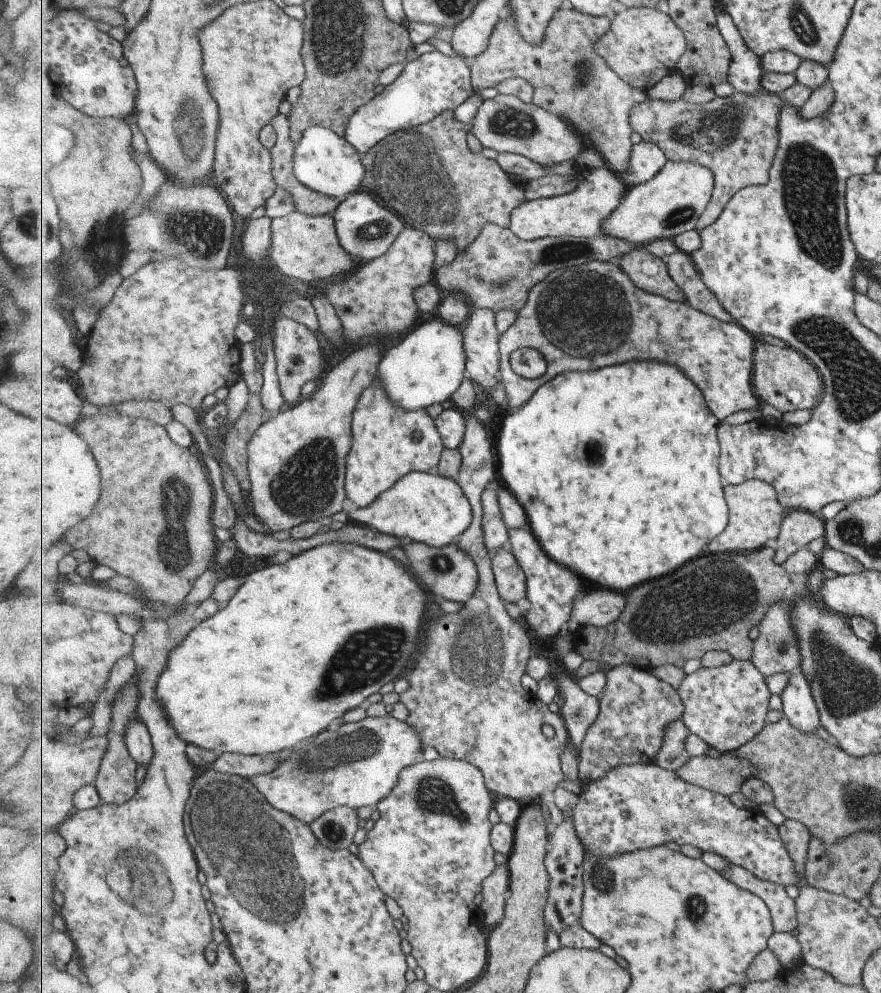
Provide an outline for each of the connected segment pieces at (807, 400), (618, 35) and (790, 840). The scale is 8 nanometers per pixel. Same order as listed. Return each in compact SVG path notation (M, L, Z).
M761 341L755 348L754 377L755 390L759 393L760 400L777 408L781 413L803 408L811 410L811 402L819 402L824 390L813 366L807 362L806 357L799 354L799 351L791 350L791 346L773 348L765 346L765 342Z
M656 7L627 8L612 18L610 31L598 40L596 51L607 64L635 89L647 91L663 76L676 71L679 60L687 52L688 40L683 29L669 13Z
M787 819L785 824L782 824L778 829L781 833L782 839L786 842L787 848L789 848L790 855L794 858L794 862L797 864L799 874L801 874L799 875L799 888L807 886L803 872L808 842L811 837L808 828L803 826L798 820Z

